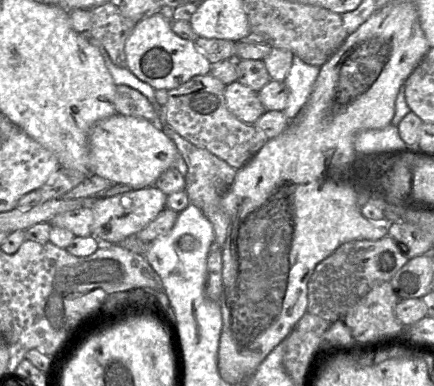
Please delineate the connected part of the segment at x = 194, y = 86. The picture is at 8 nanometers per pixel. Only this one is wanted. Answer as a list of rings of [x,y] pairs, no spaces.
[[[212,74],[198,75],[181,86],[168,90],[163,120],[193,145],[206,149],[236,170],[242,168],[269,140],[254,125],[235,117],[226,105],[225,85]]]

